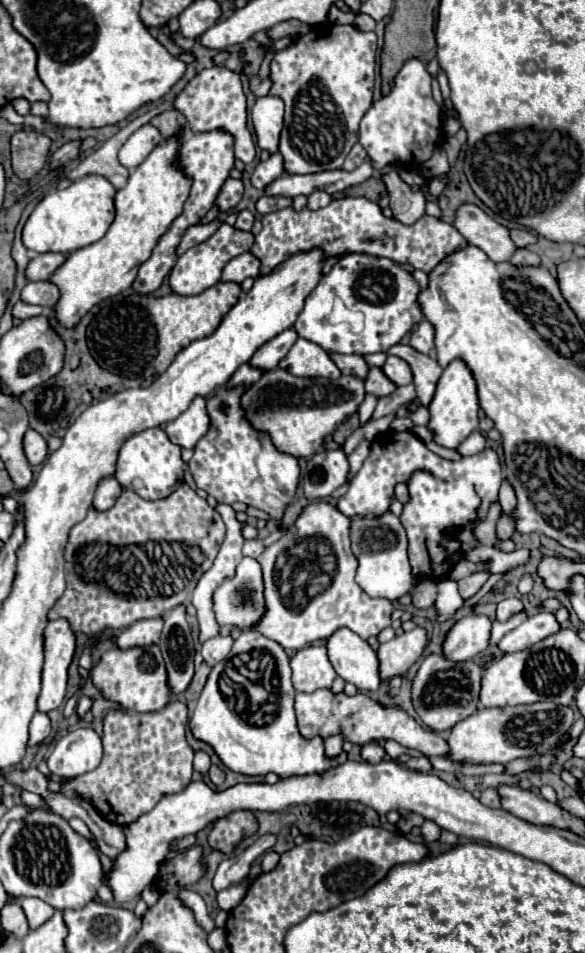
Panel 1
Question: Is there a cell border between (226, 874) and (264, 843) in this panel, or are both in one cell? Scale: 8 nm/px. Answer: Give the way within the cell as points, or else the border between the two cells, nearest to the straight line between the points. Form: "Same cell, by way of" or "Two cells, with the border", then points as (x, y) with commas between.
Same cell, by way of (242, 863)

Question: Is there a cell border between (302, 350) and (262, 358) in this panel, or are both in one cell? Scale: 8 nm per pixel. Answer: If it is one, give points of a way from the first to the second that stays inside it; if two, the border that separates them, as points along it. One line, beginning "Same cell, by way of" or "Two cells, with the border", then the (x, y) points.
Two cells, with the border (279, 366), (279, 361), (281, 361), (281, 359), (283, 359), (283, 357), (287, 355), (289, 349), (293, 347), (295, 341), (297, 341), (299, 337)

